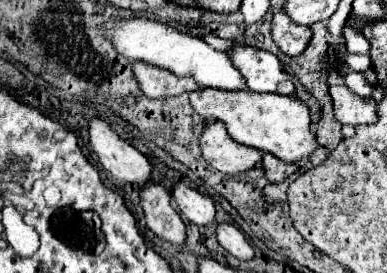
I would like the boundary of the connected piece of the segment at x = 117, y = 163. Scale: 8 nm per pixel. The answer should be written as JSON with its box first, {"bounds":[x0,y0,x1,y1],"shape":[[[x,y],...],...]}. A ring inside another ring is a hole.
{"bounds":[89,118,151,186],"shape":[[[95,118],[89,122],[91,150],[99,156],[99,162],[109,170],[117,180],[123,180],[133,186],[143,186],[151,182],[151,164],[149,160],[133,148],[129,142],[121,140],[107,122]]]}

